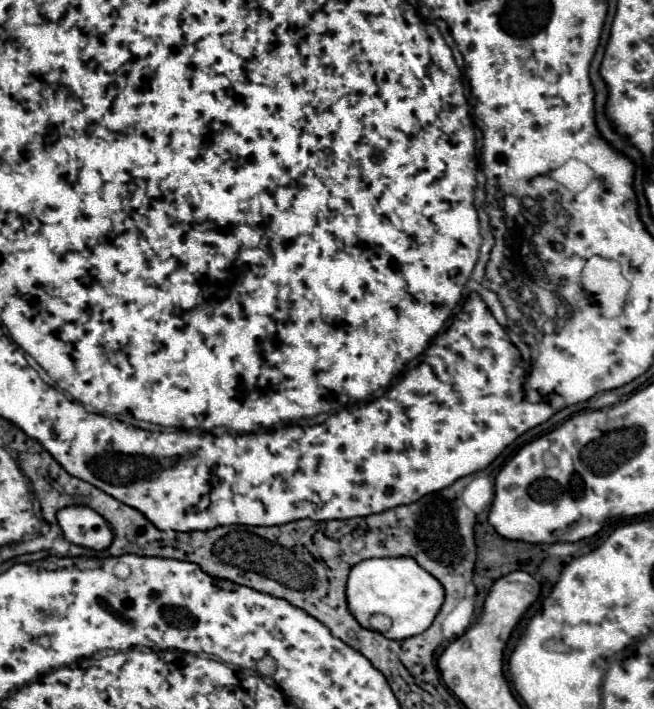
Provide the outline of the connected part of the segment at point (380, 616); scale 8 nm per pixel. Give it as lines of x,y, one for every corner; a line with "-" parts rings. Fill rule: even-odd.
370,558
352,566
346,602
362,628
376,630
390,640
406,640
430,628
444,602
444,588
412,558

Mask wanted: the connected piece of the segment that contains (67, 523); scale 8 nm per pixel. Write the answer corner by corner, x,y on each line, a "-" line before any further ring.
78,505
65,507
58,511
57,521
64,536
72,544
104,550
112,542
110,524
88,507

